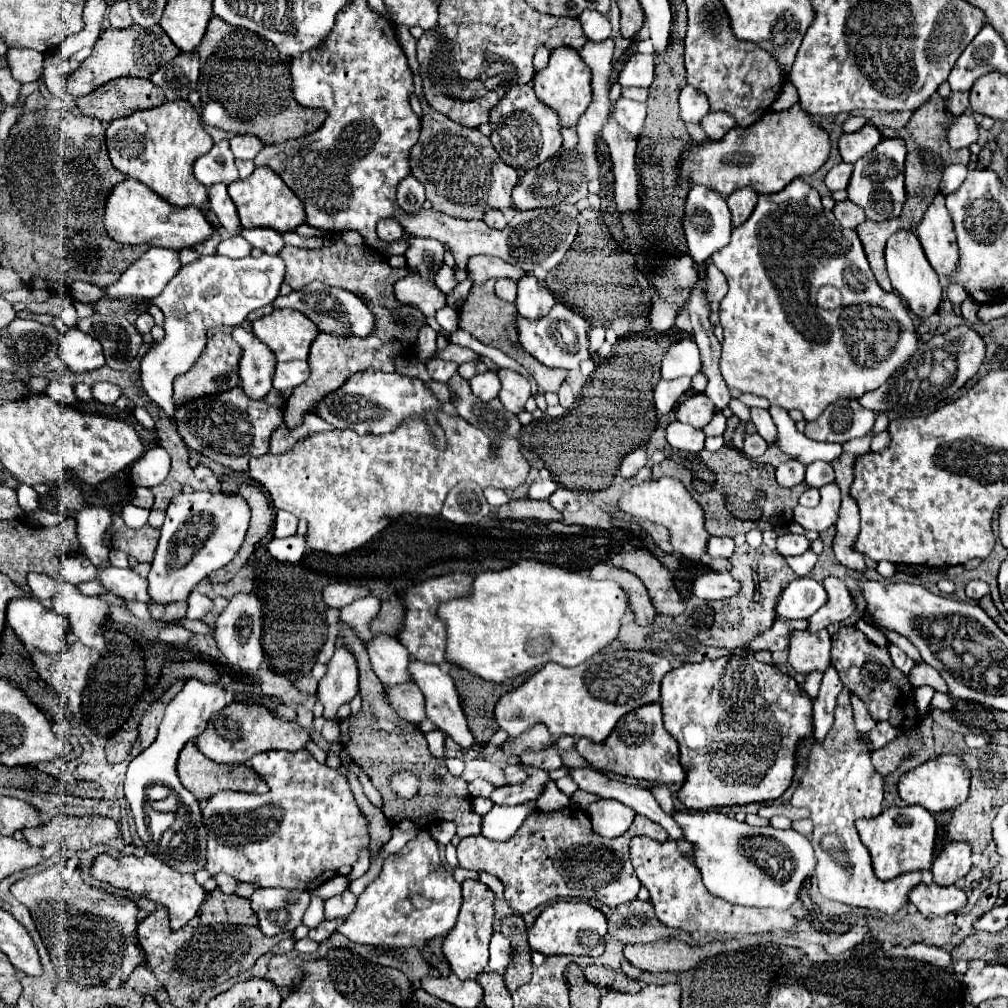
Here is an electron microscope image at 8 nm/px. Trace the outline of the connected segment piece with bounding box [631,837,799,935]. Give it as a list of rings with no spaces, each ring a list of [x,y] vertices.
[[[633,837],[631,839],[631,863],[637,879],[643,887],[647,887],[651,895],[651,903],[655,907],[655,915],[659,923],[665,927],[677,927],[687,933],[729,933],[729,935],[755,935],[769,931],[791,931],[797,927],[797,917],[787,911],[777,909],[757,909],[731,905],[719,897],[713,897],[701,881],[701,873],[695,865],[695,847],[685,841],[667,839],[659,843],[649,837]]]

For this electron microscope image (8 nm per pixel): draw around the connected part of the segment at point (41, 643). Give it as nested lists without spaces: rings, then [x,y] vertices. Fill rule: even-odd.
[[[33,597],[11,599],[7,605],[7,623],[27,647],[53,655],[65,647],[65,635],[69,631],[67,619],[43,607]]]

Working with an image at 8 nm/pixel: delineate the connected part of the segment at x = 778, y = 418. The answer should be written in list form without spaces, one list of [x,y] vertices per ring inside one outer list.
[[[769,407],[771,417],[775,419],[777,427],[779,427],[779,443],[777,447],[789,455],[791,459],[797,459],[805,465],[813,463],[813,461],[833,461],[835,457],[841,455],[841,445],[837,443],[821,443],[821,441],[813,441],[807,435],[799,433],[795,429],[795,421],[779,407]]]

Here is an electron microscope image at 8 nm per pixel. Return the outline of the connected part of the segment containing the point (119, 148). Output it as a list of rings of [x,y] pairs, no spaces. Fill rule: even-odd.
[[[179,99],[115,119],[115,123],[109,123],[105,137],[109,157],[121,173],[155,189],[157,195],[175,207],[195,205],[201,211],[209,209],[207,187],[193,177],[193,163],[213,147],[213,139],[205,133],[201,119],[189,101]]]

